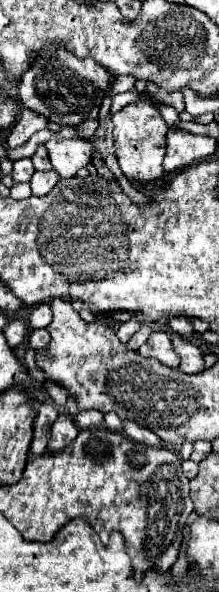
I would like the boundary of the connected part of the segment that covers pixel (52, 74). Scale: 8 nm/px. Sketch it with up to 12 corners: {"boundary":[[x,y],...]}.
{"boundary":[[45,46],[17,102],[49,122],[97,118],[107,70]]}

